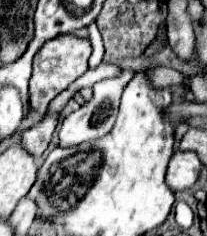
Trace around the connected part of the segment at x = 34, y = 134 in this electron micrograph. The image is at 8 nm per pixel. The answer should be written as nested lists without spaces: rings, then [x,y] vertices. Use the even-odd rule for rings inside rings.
[[[58,115],[54,117],[46,117],[42,119],[36,127],[30,127],[22,133],[22,139],[20,139],[20,145],[36,159],[42,157],[42,153],[46,151],[50,139],[52,139],[52,133],[54,133],[54,127],[56,127],[56,119]]]

